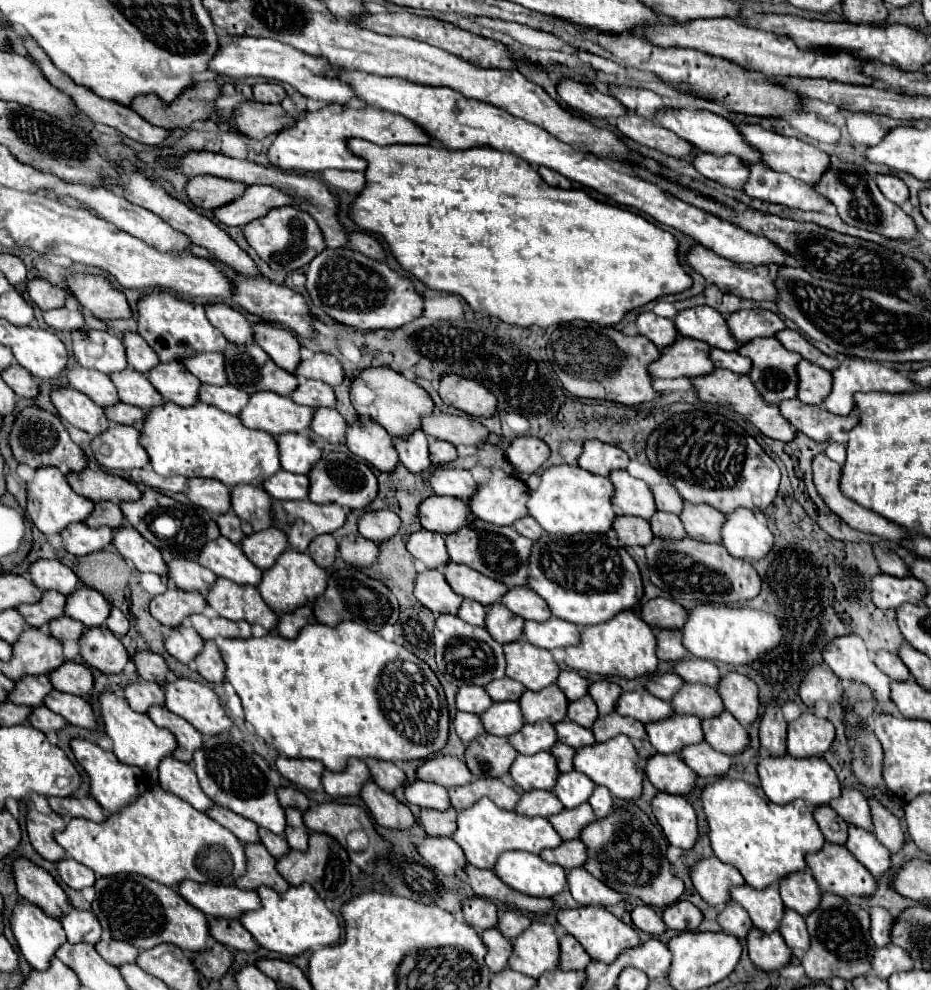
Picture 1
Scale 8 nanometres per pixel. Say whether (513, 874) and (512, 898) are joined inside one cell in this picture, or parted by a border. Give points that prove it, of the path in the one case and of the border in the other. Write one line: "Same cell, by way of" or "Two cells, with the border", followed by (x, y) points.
Two cells, with the border (494, 870), (495, 874), (506, 885), (508, 885), (508, 887), (515, 889), (516, 891), (518, 891), (518, 893), (530, 895), (530, 897), (552, 898)

